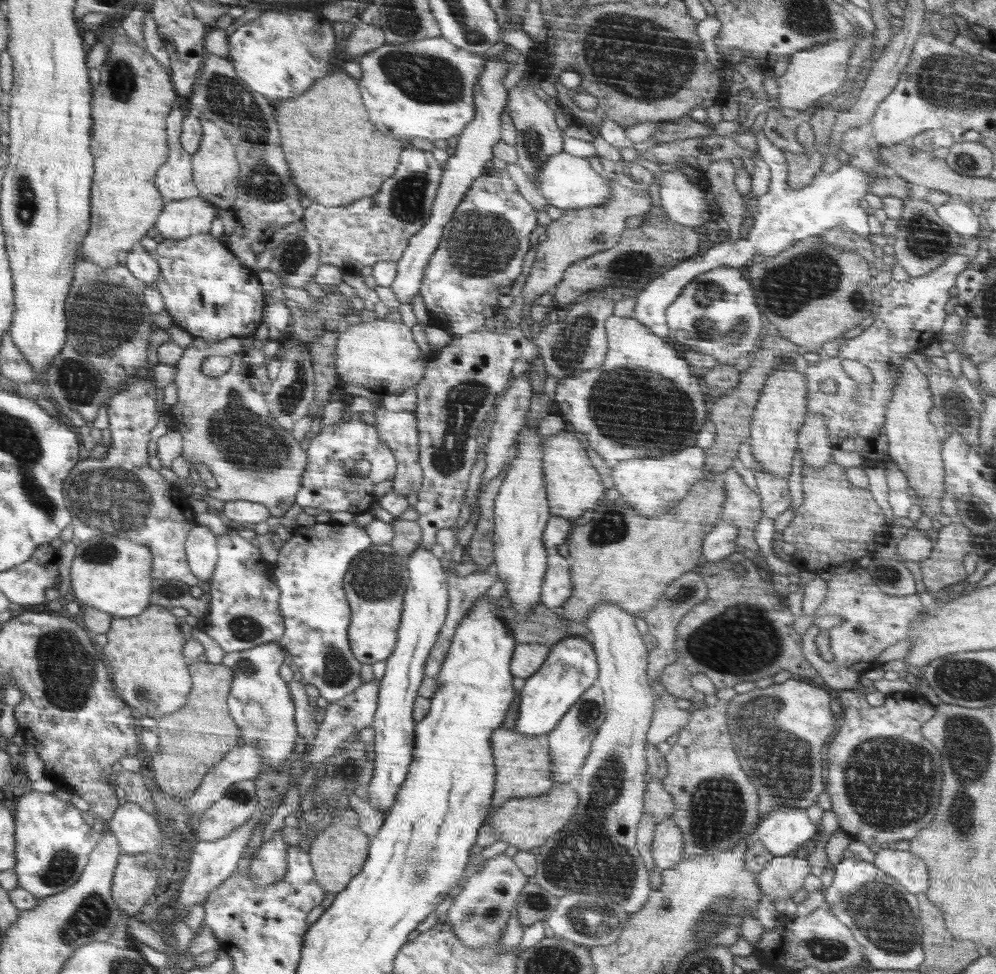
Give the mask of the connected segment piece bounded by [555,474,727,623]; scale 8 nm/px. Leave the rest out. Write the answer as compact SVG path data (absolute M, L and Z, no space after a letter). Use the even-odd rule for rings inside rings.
M704 474L685 496L686 500L681 500L674 508L669 508L666 514L652 518L636 512L621 496L614 501L605 499L604 504L593 509L594 514L590 522L580 526L574 525L567 537L569 556L573 559L571 581L574 590L571 598L564 603L564 609L555 610L557 616L564 620L583 623L588 619L590 612L605 600L618 604L620 609L624 609L630 615L654 609L669 584L679 580L686 572L696 570L694 566L698 566L696 562L702 556L704 536L707 536L711 528L722 519L723 502L727 498L724 489L719 474Z

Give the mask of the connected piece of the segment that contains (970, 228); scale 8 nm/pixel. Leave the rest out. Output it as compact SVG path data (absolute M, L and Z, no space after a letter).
M951 198L947 203L937 207L939 217L958 234L970 234L970 238L974 238L974 234L978 234L980 228L980 219L970 204L964 201Z

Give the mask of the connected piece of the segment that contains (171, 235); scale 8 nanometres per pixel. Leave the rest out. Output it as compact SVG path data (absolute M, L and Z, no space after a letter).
M200 196L167 203L156 227L166 239L186 239L210 233L218 217L218 207Z

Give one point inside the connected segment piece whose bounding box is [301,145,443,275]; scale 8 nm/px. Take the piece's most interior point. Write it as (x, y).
(377, 229)

